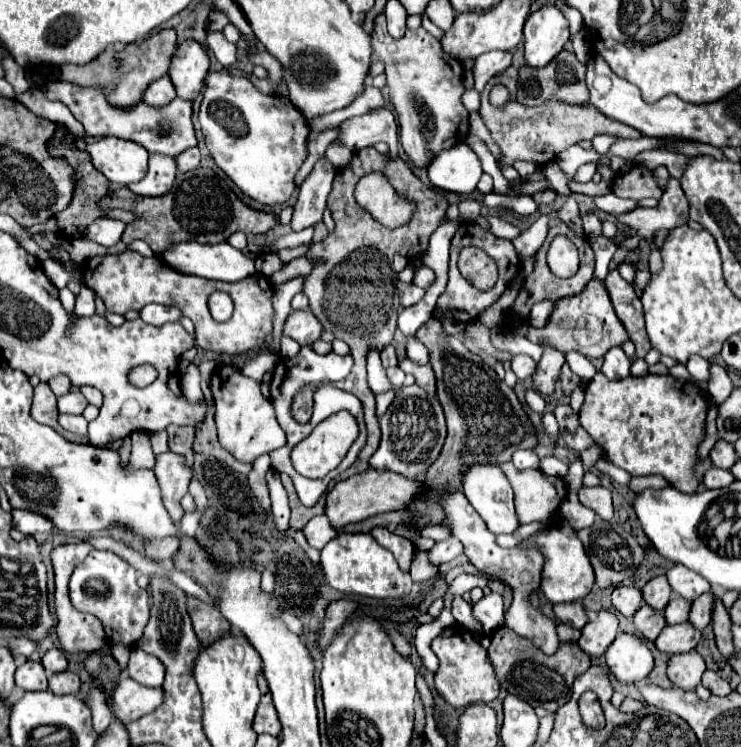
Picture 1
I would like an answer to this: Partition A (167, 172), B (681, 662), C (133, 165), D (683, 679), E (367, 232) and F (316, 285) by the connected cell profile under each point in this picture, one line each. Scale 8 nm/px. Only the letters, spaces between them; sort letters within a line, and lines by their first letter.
A
B D
C
E F

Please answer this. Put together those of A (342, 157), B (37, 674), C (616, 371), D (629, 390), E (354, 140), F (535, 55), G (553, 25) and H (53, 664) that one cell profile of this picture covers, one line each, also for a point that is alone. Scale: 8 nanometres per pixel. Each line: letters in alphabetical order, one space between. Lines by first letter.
A
B
C
D
E
F G
H

